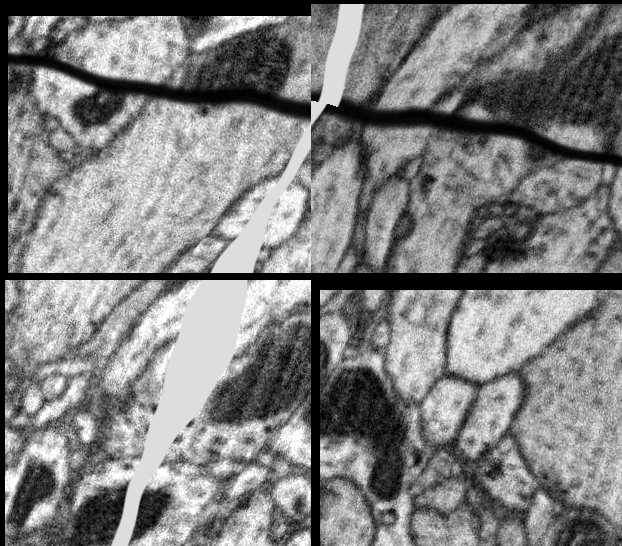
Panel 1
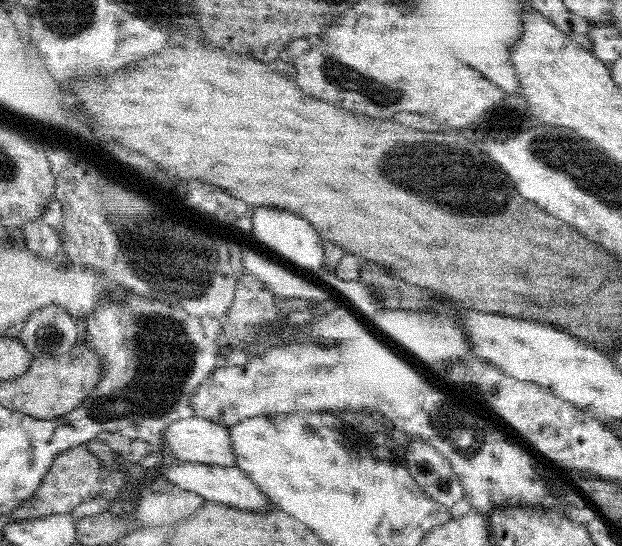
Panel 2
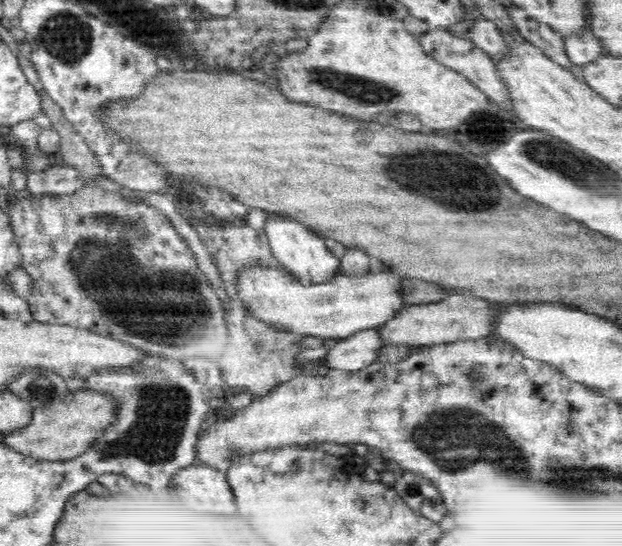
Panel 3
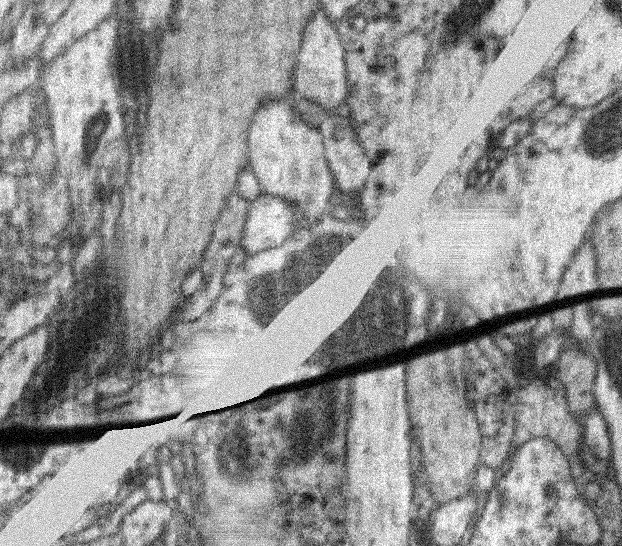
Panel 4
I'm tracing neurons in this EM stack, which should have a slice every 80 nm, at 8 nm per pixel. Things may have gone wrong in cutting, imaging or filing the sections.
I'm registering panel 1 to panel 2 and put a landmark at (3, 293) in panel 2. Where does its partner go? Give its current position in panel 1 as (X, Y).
(249, 538)

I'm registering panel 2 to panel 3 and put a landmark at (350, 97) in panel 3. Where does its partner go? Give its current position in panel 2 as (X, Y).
(365, 94)

